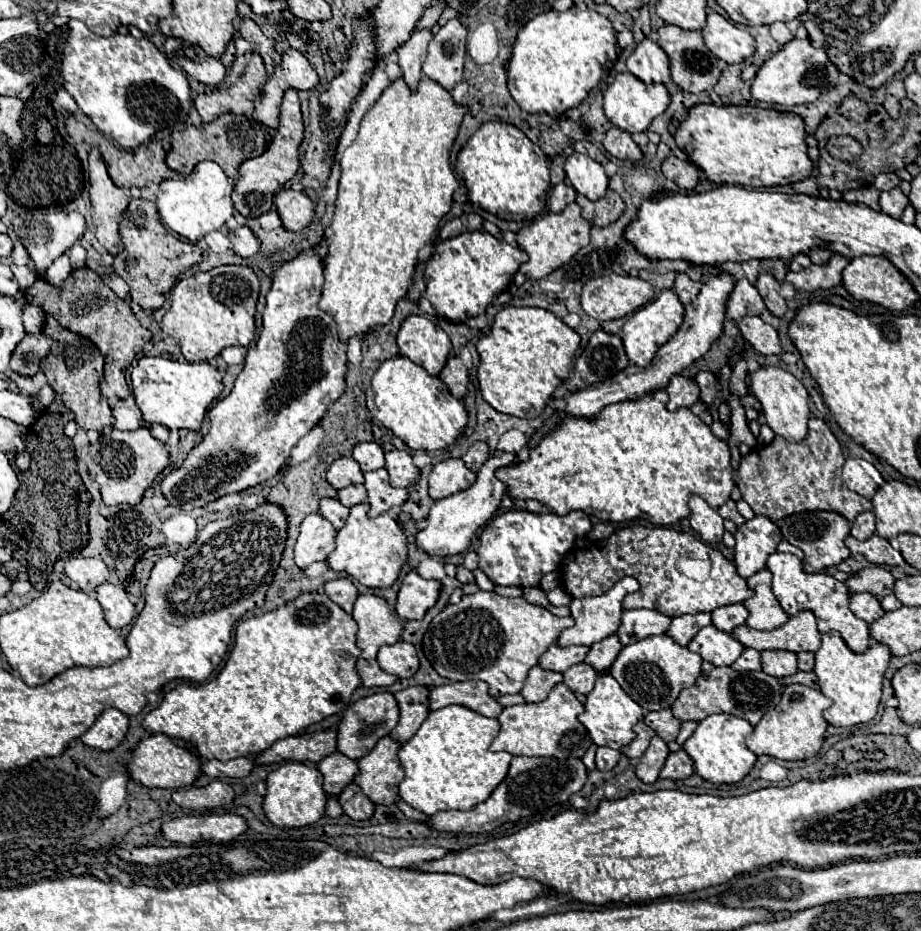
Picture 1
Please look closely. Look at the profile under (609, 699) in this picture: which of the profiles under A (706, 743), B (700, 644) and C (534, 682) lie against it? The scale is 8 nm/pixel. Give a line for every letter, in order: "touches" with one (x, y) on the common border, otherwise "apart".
A: apart
B: apart
C: apart

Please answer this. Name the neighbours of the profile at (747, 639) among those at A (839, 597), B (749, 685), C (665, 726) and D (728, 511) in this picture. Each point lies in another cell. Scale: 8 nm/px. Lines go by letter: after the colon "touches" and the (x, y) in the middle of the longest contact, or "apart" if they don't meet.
A: touches (814, 618)
B: apart
C: apart
D: apart

